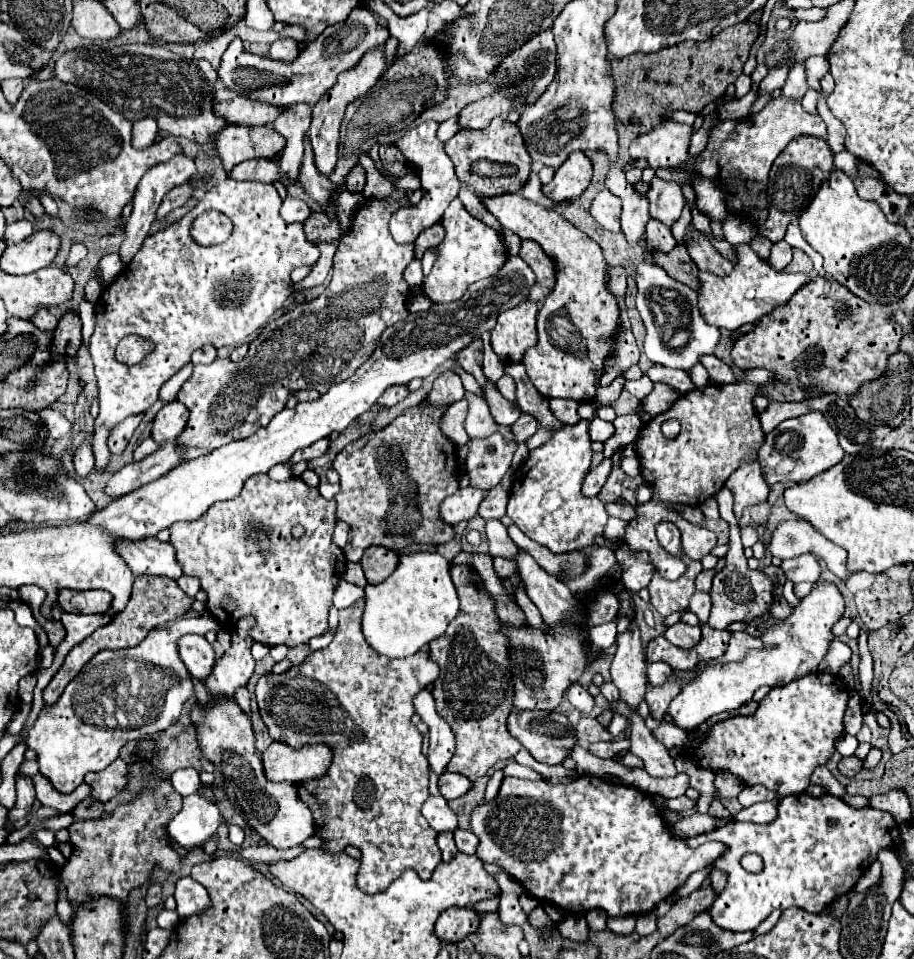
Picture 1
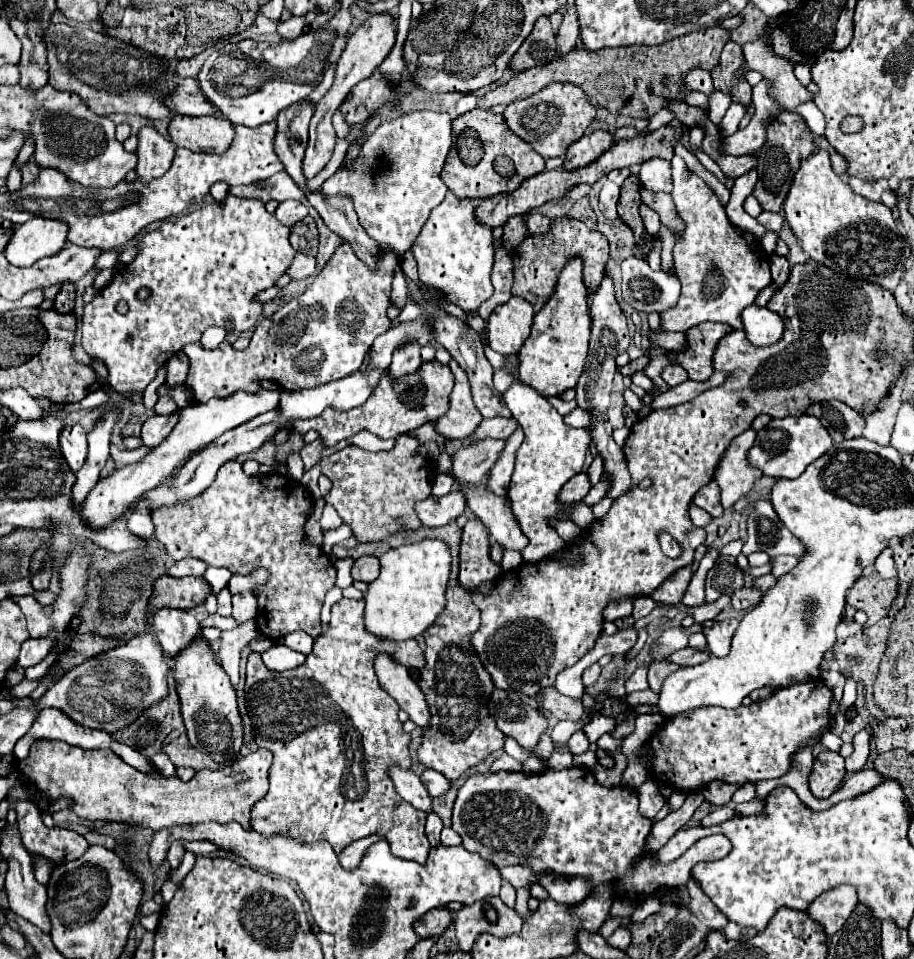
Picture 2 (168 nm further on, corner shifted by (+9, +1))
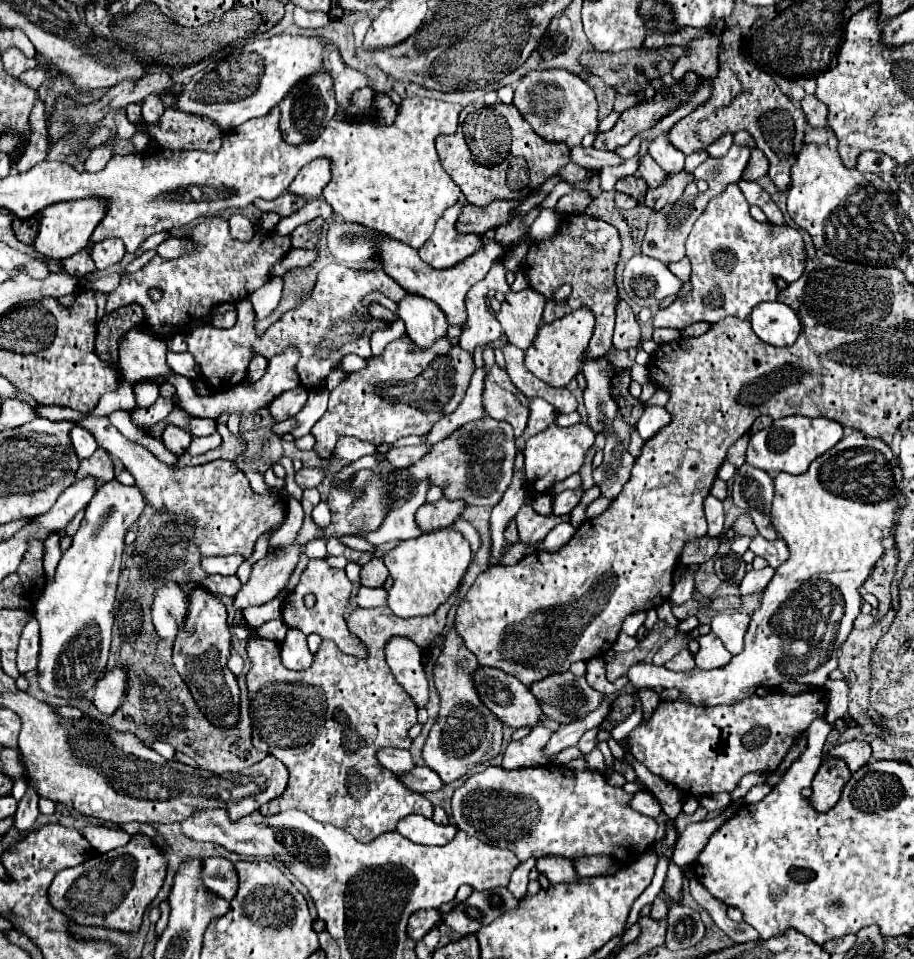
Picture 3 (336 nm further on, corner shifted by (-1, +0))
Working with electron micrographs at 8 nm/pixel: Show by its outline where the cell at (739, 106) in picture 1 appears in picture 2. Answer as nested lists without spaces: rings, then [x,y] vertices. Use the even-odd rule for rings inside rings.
[[[702,69],[690,71],[690,75],[686,77],[686,85],[688,85],[688,89],[700,91],[700,93],[704,93],[704,95],[708,95],[708,97],[714,93],[712,77],[710,77],[708,71],[702,71]]]

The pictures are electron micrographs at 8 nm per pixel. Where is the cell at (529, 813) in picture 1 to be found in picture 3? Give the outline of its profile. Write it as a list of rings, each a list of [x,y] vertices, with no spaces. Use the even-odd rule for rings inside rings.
[[[554,764],[516,770],[488,766],[484,772],[472,774],[460,788],[456,788],[452,796],[452,816],[460,830],[466,830],[470,836],[484,840],[486,844],[512,848],[520,860],[528,860],[530,856],[564,856],[576,860],[580,856],[612,854],[620,864],[628,864],[628,858],[636,858],[642,854],[642,850],[652,846],[658,828],[652,818],[628,808],[630,798],[632,796],[622,788],[610,786],[604,774],[592,770],[576,772]]]

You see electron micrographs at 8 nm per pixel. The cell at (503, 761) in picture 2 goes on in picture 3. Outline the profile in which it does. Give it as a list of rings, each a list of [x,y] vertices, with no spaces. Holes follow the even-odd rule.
[[[536,726],[526,738],[522,740],[512,740],[506,746],[502,766],[512,770],[512,768],[526,768],[526,766],[540,766],[548,764],[544,756],[540,756],[540,748],[544,748],[544,742],[548,742],[548,736],[552,732],[544,726]]]

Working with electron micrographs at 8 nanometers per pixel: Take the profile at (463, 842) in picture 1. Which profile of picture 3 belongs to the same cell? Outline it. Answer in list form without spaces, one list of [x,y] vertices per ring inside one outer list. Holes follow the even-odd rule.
[[[408,814],[404,816],[404,820],[398,822],[396,828],[404,838],[416,842],[416,844],[448,844],[454,836],[456,836],[456,826],[452,824],[436,824],[430,818],[424,818],[420,814]]]

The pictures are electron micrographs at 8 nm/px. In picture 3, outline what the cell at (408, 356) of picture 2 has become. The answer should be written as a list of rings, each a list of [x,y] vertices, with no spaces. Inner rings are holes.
[[[406,294],[398,306],[398,316],[406,324],[406,334],[418,348],[428,348],[436,338],[448,330],[446,314],[436,302],[418,294]]]

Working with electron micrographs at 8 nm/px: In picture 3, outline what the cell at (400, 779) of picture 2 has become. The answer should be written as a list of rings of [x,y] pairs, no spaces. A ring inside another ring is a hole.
[[[380,748],[380,752],[376,756],[378,756],[380,764],[394,774],[404,774],[414,768],[410,752],[402,750],[402,748]]]

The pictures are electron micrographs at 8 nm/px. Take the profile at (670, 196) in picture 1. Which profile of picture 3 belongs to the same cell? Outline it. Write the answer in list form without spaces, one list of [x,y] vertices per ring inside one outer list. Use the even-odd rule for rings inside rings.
[[[662,132],[648,146],[652,158],[664,168],[664,172],[680,172],[684,168],[684,154],[668,140],[668,132]]]

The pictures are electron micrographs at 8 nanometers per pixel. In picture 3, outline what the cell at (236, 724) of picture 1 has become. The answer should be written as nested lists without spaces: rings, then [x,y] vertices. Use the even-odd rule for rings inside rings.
[[[196,584],[188,592],[188,614],[174,640],[174,666],[182,676],[182,680],[188,684],[200,710],[216,726],[234,726],[238,720],[238,704],[240,704],[240,690],[236,676],[226,666],[230,658],[230,640],[232,640],[232,630],[226,618],[228,612],[222,600],[216,594],[202,588],[200,584]]]

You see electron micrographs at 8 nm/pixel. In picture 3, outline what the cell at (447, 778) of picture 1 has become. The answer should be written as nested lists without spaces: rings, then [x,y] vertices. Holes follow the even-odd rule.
[[[414,766],[410,772],[398,776],[406,788],[414,790],[414,792],[436,792],[440,790],[444,784],[440,780],[440,776],[436,776],[436,772],[432,772],[428,766]]]

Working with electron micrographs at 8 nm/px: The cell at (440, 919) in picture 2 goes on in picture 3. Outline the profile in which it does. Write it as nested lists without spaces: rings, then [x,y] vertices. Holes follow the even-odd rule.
[[[418,910],[418,912],[414,912],[414,914],[410,916],[410,920],[408,920],[408,936],[410,936],[414,942],[418,942],[418,940],[422,940],[422,936],[424,936],[434,924],[438,924],[440,920],[442,920],[442,916],[440,916],[438,910]]]

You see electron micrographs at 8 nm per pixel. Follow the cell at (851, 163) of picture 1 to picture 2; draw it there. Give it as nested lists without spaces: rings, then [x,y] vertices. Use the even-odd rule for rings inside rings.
[[[812,101],[804,103],[804,105],[798,105],[796,113],[802,115],[802,119],[806,121],[808,129],[814,133],[814,137],[822,137],[824,135],[824,115],[820,113],[820,109]]]

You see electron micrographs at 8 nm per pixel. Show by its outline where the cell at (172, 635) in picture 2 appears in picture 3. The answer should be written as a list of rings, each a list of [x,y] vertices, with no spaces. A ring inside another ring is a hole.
[[[164,582],[154,592],[152,602],[152,620],[160,638],[174,640],[180,624],[184,624],[184,616],[188,612],[186,592],[176,582]]]

